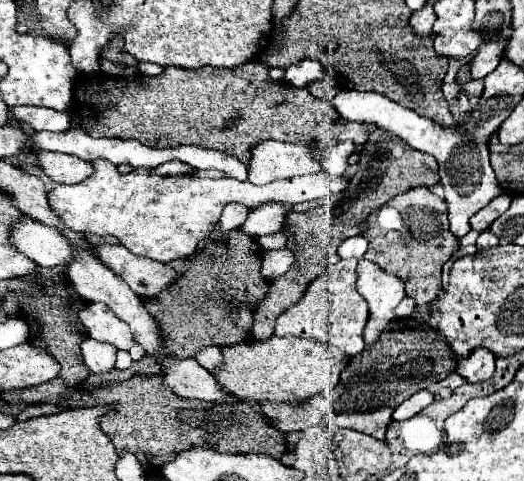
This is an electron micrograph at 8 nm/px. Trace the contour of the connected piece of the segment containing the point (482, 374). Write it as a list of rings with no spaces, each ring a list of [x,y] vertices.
[[[476,348],[476,352],[472,352],[472,356],[458,360],[456,372],[462,378],[466,378],[468,382],[482,382],[494,374],[494,368],[496,368],[494,362],[496,362],[496,358],[488,350]]]

